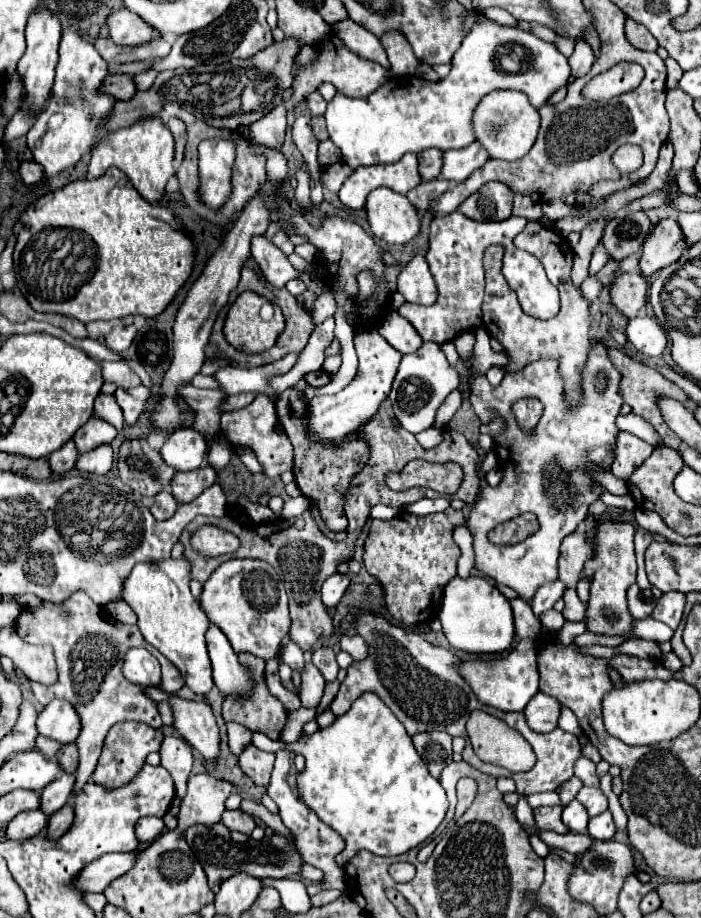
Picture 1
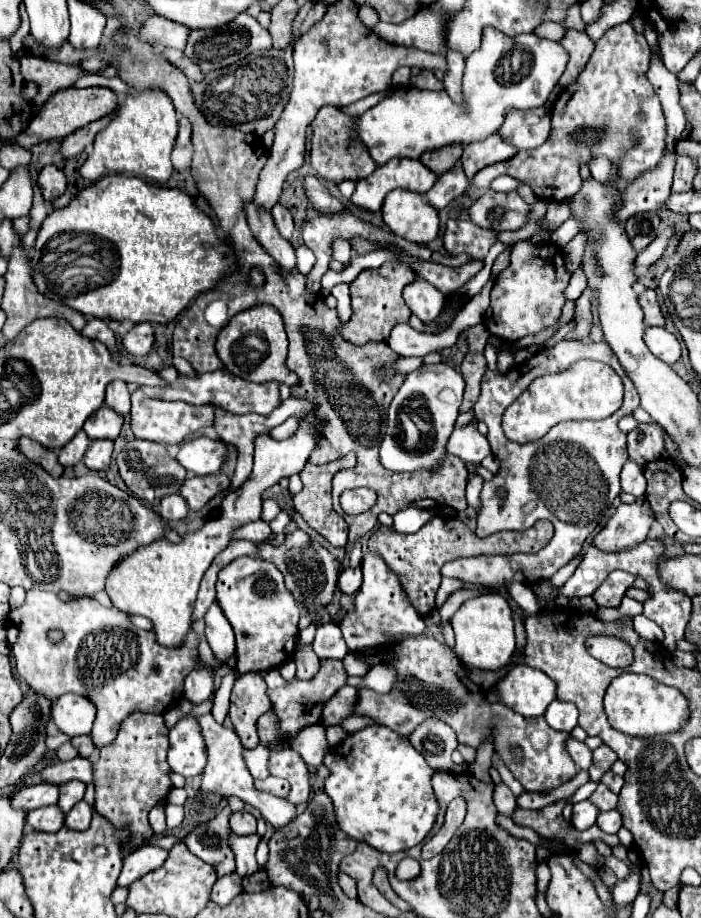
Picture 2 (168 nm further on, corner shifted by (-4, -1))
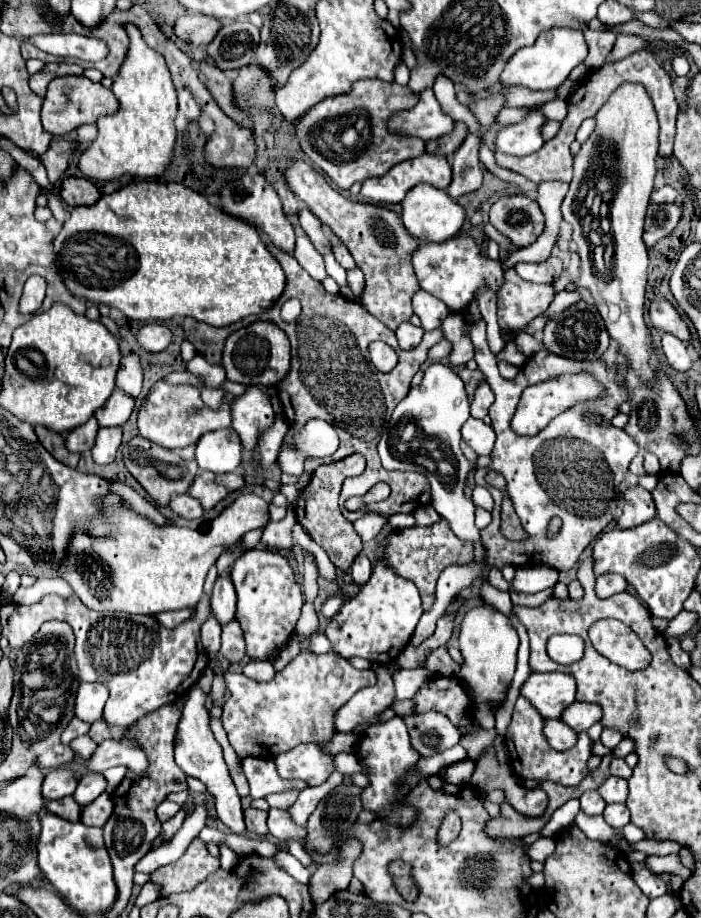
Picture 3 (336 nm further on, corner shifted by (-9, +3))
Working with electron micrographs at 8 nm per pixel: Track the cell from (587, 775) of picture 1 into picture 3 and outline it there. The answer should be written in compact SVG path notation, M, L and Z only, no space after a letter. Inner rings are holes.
M545 719L543 733L545 733L549 745L557 751L567 751L577 745L577 733L559 719Z

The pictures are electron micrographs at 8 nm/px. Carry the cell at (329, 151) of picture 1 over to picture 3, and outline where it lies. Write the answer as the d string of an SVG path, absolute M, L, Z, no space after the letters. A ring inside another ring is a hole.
M379 79L357 81L351 93L317 103L301 121L297 121L295 129L301 149L339 189L349 189L353 183L385 175L395 163L419 157L425 151L421 139L393 137L387 133L387 117L399 109L409 109L415 103L417 93L397 83L385 83Z

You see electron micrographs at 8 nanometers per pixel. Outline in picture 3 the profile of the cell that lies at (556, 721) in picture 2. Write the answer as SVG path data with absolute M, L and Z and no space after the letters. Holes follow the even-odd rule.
M581 701L571 703L561 715L561 721L567 723L577 733L587 731L599 719L601 719L601 707L595 703L581 703Z

